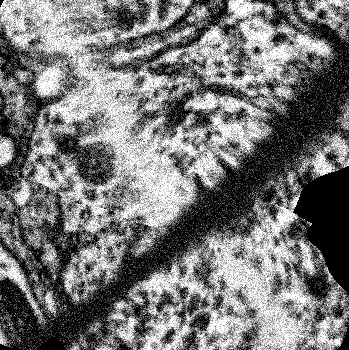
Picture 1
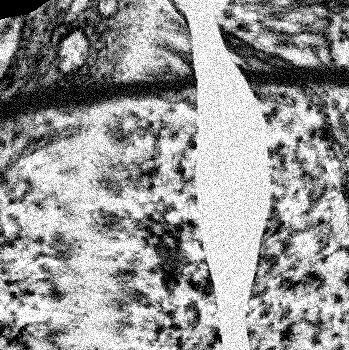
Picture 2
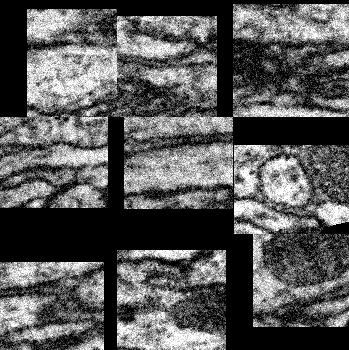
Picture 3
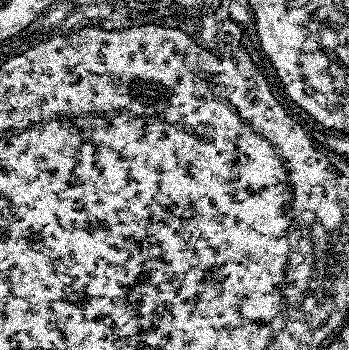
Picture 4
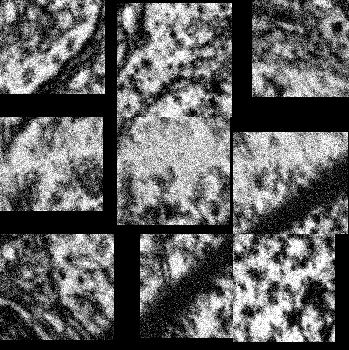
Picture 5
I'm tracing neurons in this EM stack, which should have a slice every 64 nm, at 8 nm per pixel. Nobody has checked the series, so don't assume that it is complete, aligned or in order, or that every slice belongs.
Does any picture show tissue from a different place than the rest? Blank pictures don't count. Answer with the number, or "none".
3

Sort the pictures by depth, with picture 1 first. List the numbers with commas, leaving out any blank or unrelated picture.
1, 5, 2, 4

